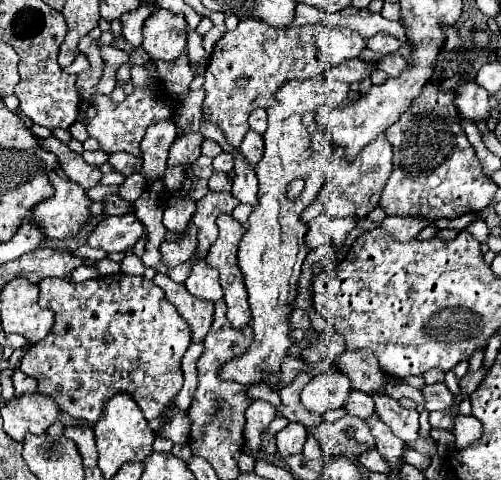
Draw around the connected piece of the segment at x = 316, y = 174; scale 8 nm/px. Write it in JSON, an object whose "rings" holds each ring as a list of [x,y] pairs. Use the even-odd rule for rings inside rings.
{"rings":[[[322,76],[310,80],[288,80],[288,84],[276,92],[276,104],[266,110],[268,130],[264,132],[264,156],[256,166],[256,176],[260,180],[258,206],[250,214],[250,228],[246,230],[238,248],[238,266],[244,274],[248,304],[252,310],[254,342],[246,354],[230,360],[220,370],[224,380],[234,380],[240,384],[266,382],[260,372],[278,372],[286,350],[294,344],[288,336],[288,306],[296,298],[300,268],[306,254],[310,252],[310,248],[304,244],[308,228],[300,222],[300,214],[314,202],[322,180],[332,174],[332,168],[324,168],[326,160],[318,152],[318,146],[322,144],[316,142],[316,138],[308,132],[308,124],[314,120],[320,106],[338,106],[348,98],[348,94],[350,84],[326,80]],[[308,164],[314,168],[308,168]],[[294,178],[302,178],[306,188],[294,202],[290,202],[286,198],[286,188]]]}

